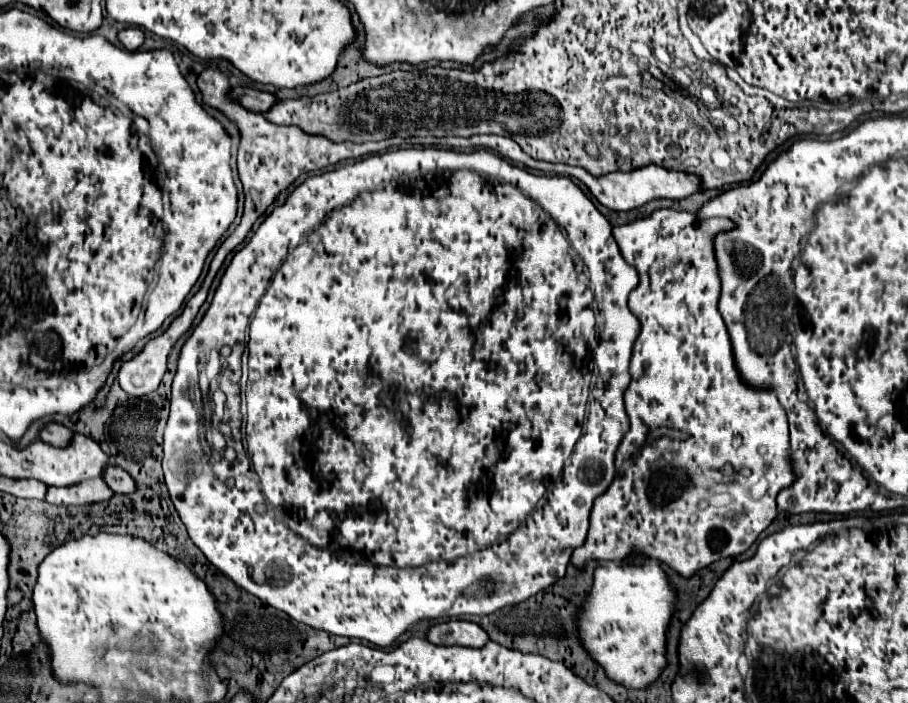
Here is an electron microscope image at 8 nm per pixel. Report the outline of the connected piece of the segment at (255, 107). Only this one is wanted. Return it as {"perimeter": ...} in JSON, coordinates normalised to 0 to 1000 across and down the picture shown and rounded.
{"perimeter":[[[257,125],[254,131],[257,139],[261,139],[272,156],[279,156],[279,159],[294,159],[298,156],[298,151],[305,145],[305,137],[296,134],[296,131],[287,131],[287,128],[281,128],[281,125]]]}

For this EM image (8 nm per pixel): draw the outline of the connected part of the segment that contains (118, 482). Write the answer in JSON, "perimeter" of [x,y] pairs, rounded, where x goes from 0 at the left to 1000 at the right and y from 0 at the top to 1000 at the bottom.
{"perimeter":[[[120,663],[113,674],[113,683],[122,691],[124,700],[131,700],[131,703],[146,703],[151,697],[151,688],[146,686],[146,680],[131,663]]]}

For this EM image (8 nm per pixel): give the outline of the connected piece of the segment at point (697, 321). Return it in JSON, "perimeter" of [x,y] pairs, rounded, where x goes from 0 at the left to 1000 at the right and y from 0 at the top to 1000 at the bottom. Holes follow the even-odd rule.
{"perimeter":[[[728,296],[721,299],[717,307],[706,310],[702,316],[695,319],[686,319],[675,324],[675,336],[682,347],[682,356],[686,361],[686,367],[697,376],[704,387],[704,407],[693,418],[693,438],[695,444],[702,450],[702,455],[706,458],[706,472],[699,484],[697,492],[697,506],[695,506],[695,546],[688,555],[688,583],[693,592],[693,615],[688,617],[688,623],[684,626],[680,643],[677,643],[677,683],[673,686],[673,691],[669,694],[666,703],[662,703],[657,708],[657,714],[653,717],[651,725],[651,748],[649,748],[649,760],[646,768],[640,780],[635,780],[631,785],[629,802],[633,808],[644,808],[644,802],[649,797],[688,797],[695,788],[708,788],[713,794],[721,794],[730,802],[735,802],[737,808],[741,808],[748,819],[752,822],[761,822],[768,811],[779,808],[781,802],[794,797],[794,794],[803,794],[803,791],[812,791],[818,788],[827,780],[827,774],[836,765],[836,760],[851,743],[851,737],[856,734],[856,703],[862,694],[869,694],[876,680],[878,671],[873,669],[873,654],[871,654],[871,640],[869,640],[869,609],[867,609],[867,589],[862,583],[862,578],[858,575],[856,563],[851,560],[849,552],[829,552],[825,546],[818,543],[812,521],[809,521],[809,509],[807,509],[807,495],[805,495],[805,481],[803,472],[798,467],[798,458],[790,441],[790,430],[792,430],[792,418],[794,418],[794,398],[792,398],[792,378],[790,378],[790,367],[785,358],[785,339],[794,330],[803,330],[807,327],[809,316],[801,313],[801,310],[779,310],[779,313],[770,313],[765,304],[761,302],[746,302],[741,296]],[[796,660],[805,660],[809,669],[816,666],[825,666],[827,674],[831,680],[838,680],[843,674],[847,694],[845,703],[838,711],[829,711],[825,706],[823,691],[818,688],[805,688],[801,686],[801,680],[792,671],[792,666]],[[759,691],[759,706],[750,706],[750,700]]]}

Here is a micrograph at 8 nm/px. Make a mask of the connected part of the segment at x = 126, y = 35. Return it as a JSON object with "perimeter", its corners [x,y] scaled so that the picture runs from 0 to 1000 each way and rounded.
{"perimeter":[[[142,40],[142,43],[135,43],[135,46],[131,46],[131,57],[133,57],[133,63],[140,68],[140,71],[153,71],[153,65],[157,63],[157,57],[160,57],[160,51],[157,51],[157,43],[153,43],[153,40]]]}

